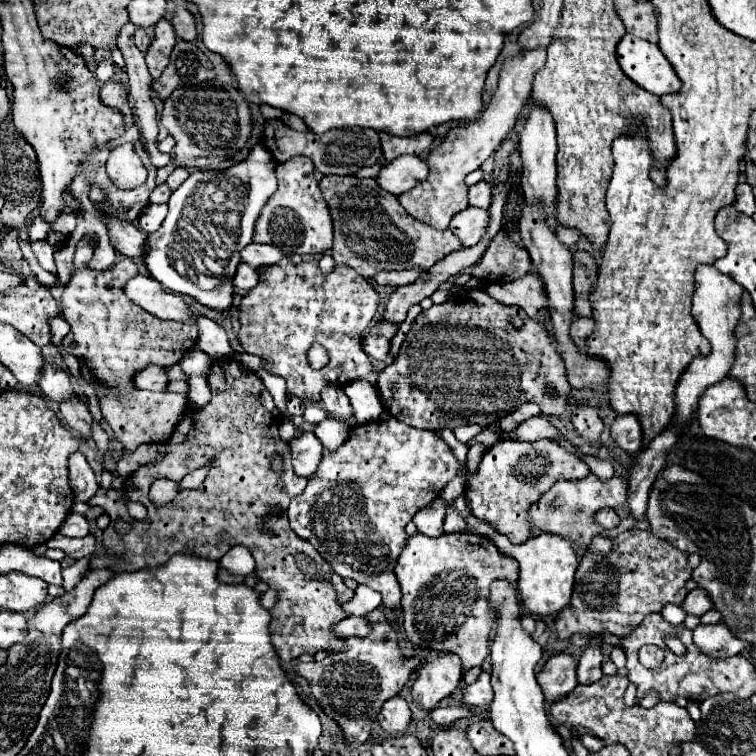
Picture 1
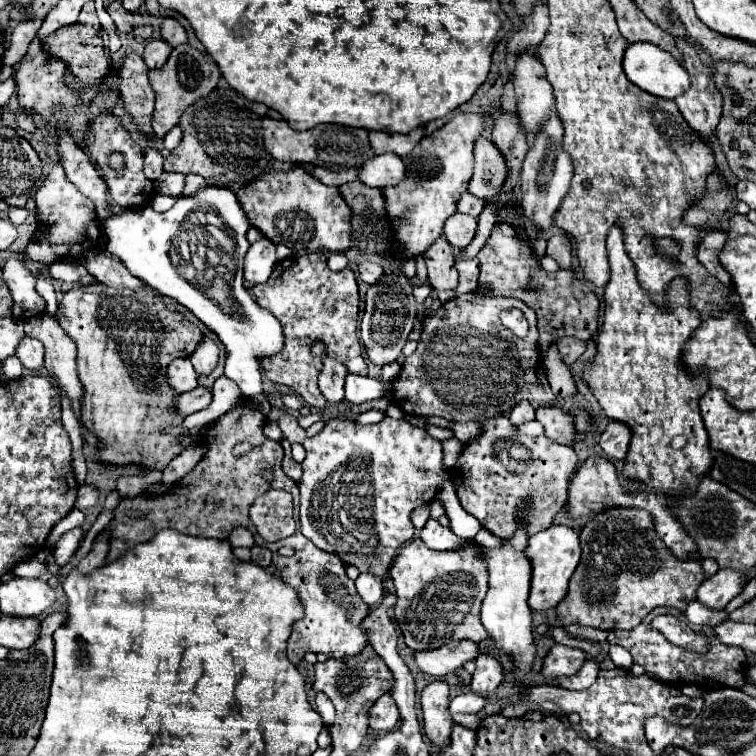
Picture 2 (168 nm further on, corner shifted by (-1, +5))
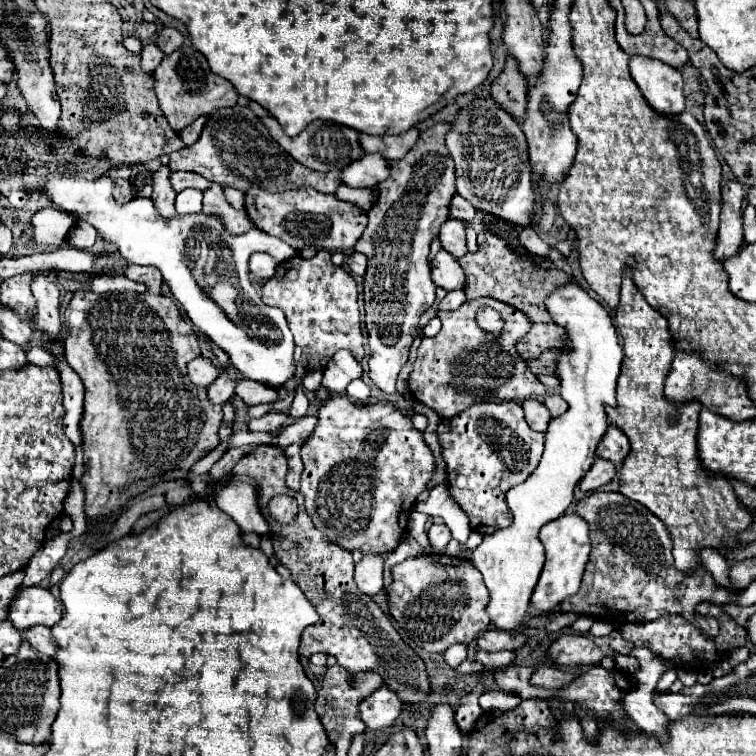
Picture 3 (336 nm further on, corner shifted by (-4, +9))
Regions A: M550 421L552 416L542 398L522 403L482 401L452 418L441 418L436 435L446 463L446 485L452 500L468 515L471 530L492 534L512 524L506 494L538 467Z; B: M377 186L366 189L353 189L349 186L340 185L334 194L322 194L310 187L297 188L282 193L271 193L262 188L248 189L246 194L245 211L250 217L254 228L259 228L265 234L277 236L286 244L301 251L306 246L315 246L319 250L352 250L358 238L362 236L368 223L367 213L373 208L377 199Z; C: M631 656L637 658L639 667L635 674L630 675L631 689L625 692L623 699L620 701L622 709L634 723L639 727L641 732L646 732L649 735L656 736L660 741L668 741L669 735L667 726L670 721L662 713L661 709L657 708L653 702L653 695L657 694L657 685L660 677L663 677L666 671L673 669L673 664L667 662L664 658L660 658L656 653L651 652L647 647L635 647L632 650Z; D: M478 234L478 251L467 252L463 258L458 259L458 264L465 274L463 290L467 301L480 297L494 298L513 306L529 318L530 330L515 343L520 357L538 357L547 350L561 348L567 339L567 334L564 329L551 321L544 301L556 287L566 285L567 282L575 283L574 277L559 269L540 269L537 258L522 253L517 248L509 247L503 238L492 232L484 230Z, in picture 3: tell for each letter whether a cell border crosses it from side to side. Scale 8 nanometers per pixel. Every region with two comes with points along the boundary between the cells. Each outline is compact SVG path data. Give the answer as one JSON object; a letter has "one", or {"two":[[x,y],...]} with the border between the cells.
{"A":{"two":[[521,403],[525,421],[533,429],[544,433]]},"B":{"two":[[332,196],[355,204],[366,213]]},"C":"one","D":"one"}

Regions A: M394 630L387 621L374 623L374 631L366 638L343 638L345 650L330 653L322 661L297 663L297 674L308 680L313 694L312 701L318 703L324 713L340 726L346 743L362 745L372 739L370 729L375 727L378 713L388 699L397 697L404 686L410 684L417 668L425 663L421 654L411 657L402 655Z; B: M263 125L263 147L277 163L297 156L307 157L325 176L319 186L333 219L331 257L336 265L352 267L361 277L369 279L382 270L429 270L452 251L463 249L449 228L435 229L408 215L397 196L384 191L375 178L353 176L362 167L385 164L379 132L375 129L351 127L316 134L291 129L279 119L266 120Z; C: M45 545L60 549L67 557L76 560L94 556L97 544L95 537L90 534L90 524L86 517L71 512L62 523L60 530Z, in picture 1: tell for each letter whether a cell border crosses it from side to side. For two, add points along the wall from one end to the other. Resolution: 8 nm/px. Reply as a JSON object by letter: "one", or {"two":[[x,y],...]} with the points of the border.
{"A":"one","B":{"two":[[325,176],[330,173],[352,176]]},"C":{"two":[[57,532],[71,537],[84,536],[89,533]]}}

